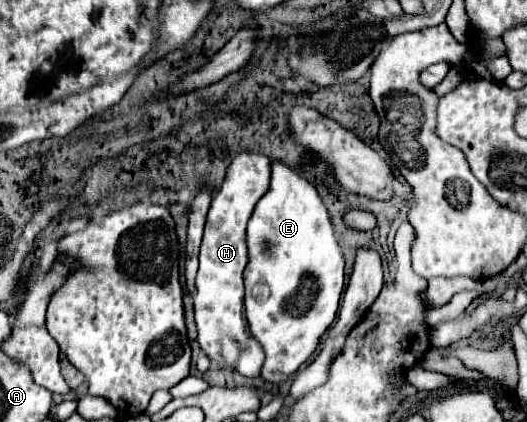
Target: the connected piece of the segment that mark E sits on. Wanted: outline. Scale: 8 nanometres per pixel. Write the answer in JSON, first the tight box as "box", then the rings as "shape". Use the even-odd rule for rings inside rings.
{"box":[245,161,345,383],"shape":[[[273,161],[273,181],[267,195],[257,203],[249,227],[247,227],[247,245],[249,245],[249,265],[245,269],[245,313],[249,321],[251,335],[263,345],[265,349],[265,365],[261,377],[271,383],[287,381],[317,349],[321,335],[333,325],[339,299],[345,287],[345,261],[341,249],[337,245],[337,237],[333,233],[333,225],[327,215],[327,207],[323,205],[317,189],[297,175],[293,169]],[[313,275],[319,283],[319,291],[315,295],[313,305],[307,313],[291,315],[285,311],[285,305],[291,301],[293,295],[299,293],[301,279]]]}

